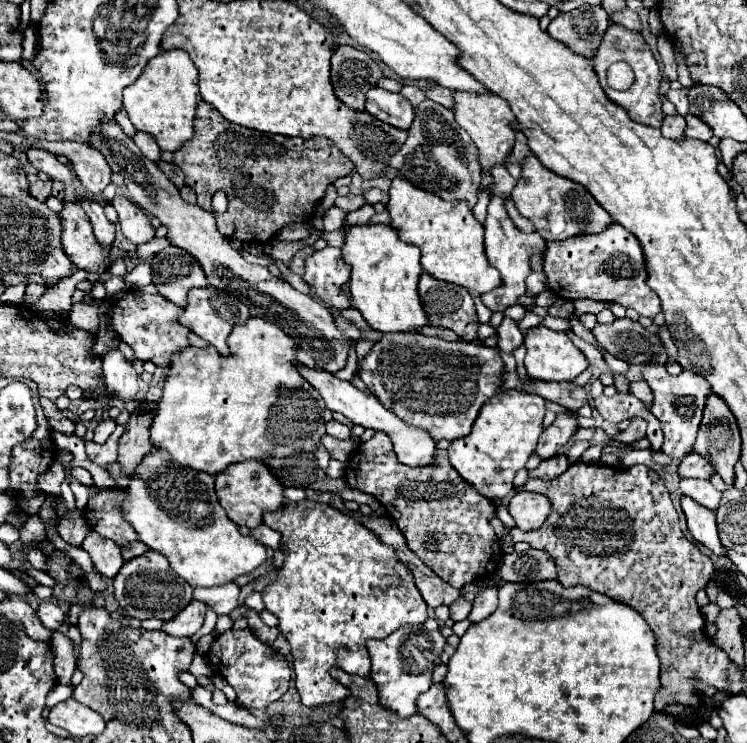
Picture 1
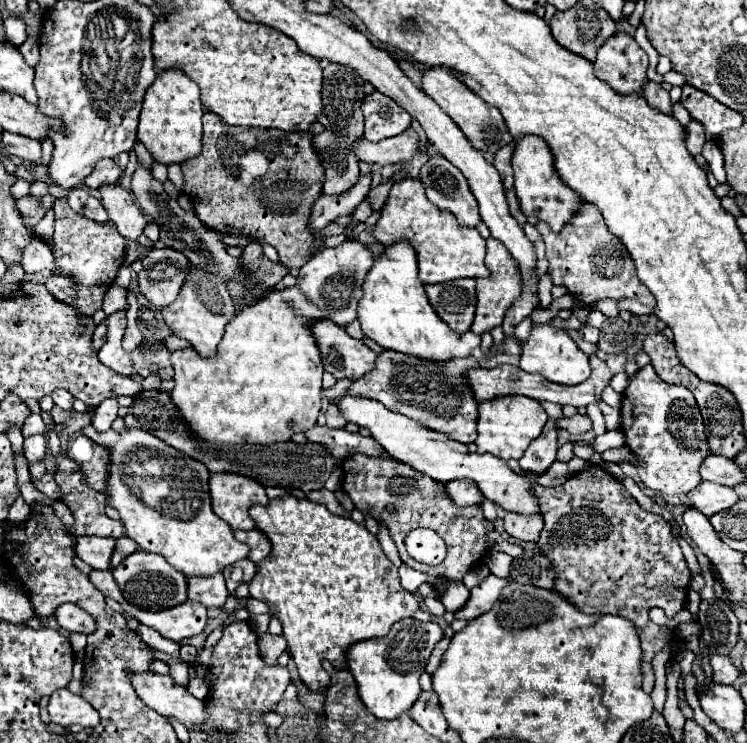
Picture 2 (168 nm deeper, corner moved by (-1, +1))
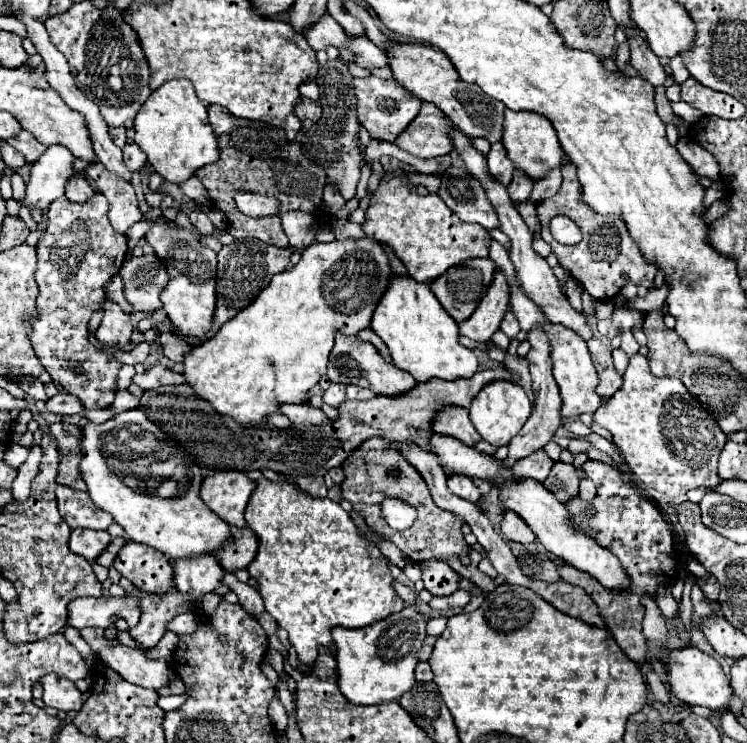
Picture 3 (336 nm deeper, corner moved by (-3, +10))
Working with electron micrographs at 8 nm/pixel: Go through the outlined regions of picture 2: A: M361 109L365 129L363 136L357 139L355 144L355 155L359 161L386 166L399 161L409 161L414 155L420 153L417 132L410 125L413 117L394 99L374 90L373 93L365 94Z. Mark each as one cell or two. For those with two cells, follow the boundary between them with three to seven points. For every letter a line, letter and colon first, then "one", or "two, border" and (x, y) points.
A: two, border (410, 127), (394, 136), (381, 138), (377, 141), (363, 136)

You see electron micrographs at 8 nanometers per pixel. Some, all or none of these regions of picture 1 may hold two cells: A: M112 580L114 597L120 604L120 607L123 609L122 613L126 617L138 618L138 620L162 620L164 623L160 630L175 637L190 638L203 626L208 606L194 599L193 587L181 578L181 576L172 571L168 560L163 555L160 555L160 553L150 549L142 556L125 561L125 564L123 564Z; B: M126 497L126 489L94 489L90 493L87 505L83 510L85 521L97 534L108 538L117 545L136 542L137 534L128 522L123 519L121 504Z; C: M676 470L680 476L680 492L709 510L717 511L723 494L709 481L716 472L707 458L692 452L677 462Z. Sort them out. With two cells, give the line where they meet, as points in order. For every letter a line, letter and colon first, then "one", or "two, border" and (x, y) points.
A: two, border (193, 598), (175, 615), (164, 621)
B: one
C: two, border (680, 478), (694, 477), (708, 480)

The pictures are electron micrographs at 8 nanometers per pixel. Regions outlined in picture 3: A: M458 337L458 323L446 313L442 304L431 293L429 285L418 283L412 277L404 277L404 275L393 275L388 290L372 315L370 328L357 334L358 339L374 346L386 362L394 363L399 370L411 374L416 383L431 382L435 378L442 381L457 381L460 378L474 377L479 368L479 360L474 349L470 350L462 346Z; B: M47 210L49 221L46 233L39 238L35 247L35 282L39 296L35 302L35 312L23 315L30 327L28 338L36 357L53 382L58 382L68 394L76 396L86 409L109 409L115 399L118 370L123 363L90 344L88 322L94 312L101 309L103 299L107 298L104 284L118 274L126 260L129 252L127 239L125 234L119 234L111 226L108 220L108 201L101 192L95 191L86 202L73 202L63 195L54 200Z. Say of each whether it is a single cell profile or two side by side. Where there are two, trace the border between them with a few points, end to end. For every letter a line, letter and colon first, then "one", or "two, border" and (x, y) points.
A: two, border (370, 327), (387, 347), (392, 362)
B: one

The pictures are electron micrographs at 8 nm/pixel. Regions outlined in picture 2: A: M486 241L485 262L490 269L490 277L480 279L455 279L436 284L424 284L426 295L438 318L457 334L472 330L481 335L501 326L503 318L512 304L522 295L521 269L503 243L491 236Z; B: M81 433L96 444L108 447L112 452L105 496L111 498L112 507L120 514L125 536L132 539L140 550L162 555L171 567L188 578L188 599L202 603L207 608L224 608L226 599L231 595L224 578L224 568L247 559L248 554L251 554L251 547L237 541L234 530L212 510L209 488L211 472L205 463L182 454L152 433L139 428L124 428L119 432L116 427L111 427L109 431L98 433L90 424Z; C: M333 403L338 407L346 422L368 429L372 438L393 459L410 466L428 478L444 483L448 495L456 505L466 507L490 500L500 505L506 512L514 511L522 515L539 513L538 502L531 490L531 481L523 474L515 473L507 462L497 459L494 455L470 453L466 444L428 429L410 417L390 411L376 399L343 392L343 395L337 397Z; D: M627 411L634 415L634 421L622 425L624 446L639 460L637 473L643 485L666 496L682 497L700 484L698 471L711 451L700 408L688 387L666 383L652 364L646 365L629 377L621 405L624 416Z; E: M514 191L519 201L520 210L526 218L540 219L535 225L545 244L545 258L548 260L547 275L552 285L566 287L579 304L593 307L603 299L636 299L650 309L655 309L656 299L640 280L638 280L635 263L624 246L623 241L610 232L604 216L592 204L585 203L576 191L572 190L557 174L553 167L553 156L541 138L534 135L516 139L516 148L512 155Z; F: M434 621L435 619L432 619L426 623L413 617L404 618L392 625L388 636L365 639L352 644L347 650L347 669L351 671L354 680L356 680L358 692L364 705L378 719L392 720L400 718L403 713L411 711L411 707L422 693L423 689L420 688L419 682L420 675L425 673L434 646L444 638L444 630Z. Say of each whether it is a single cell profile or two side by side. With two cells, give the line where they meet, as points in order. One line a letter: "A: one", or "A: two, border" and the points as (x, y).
A: two, border (475, 280), (476, 301), (471, 329)
B: two, border (222, 573), (212, 574), (207, 577), (188, 578)
C: two, border (445, 484), (455, 478), (471, 479), (477, 484), (485, 499)
D: one
E: two, border (584, 203), (557, 232), (552, 230), (543, 220), (540, 220)
F: one

